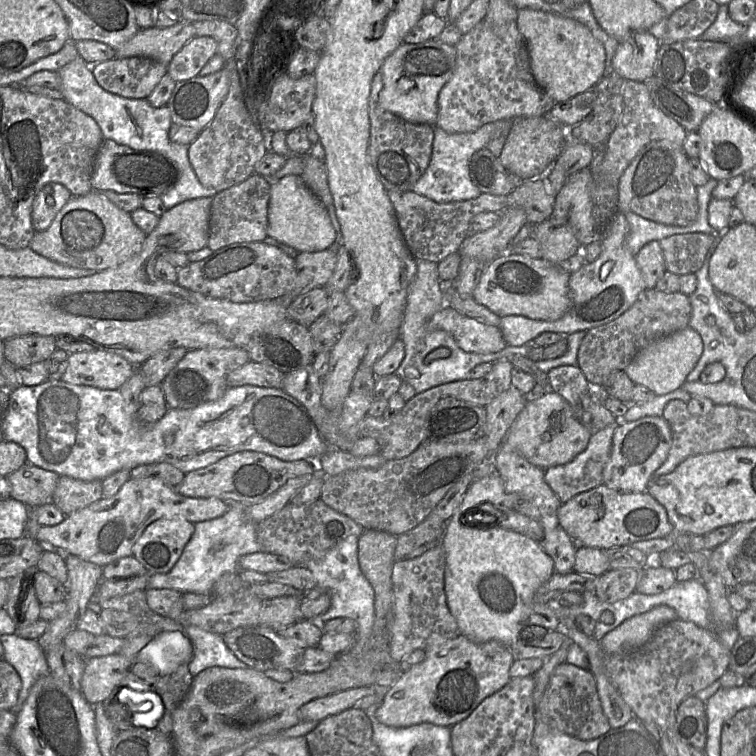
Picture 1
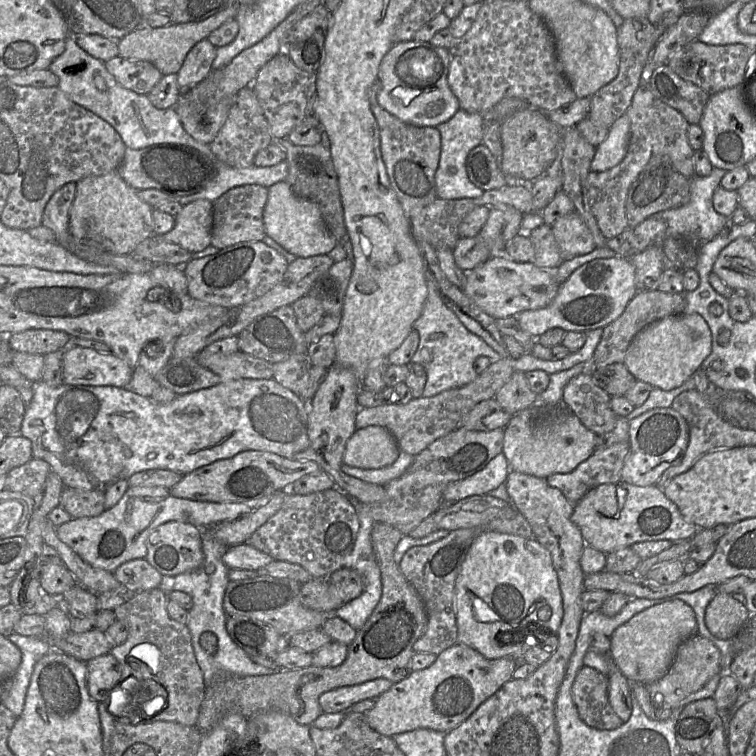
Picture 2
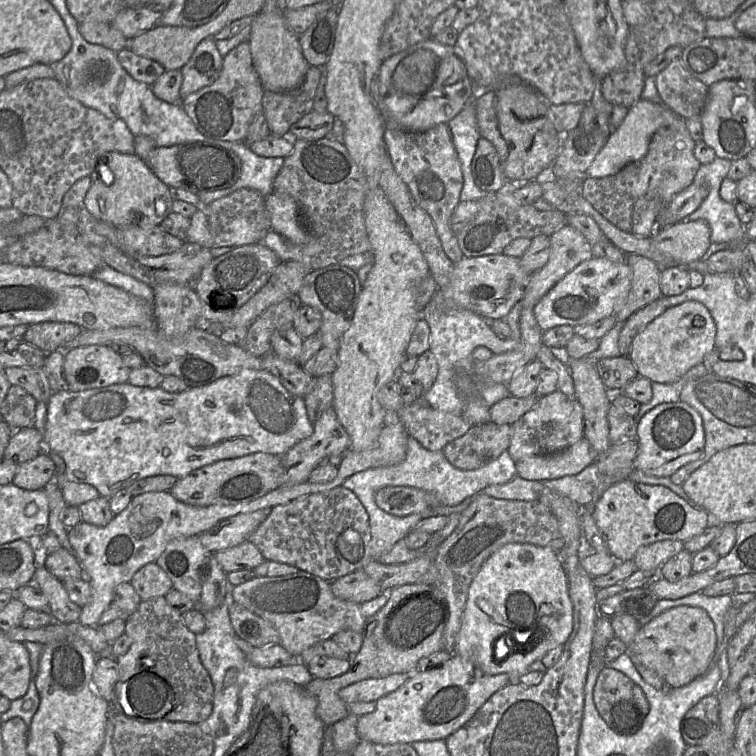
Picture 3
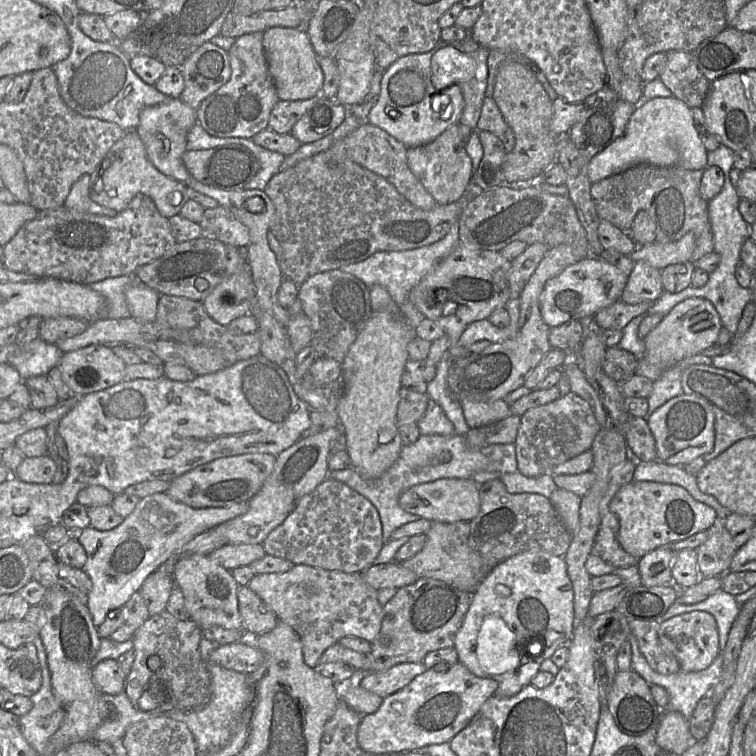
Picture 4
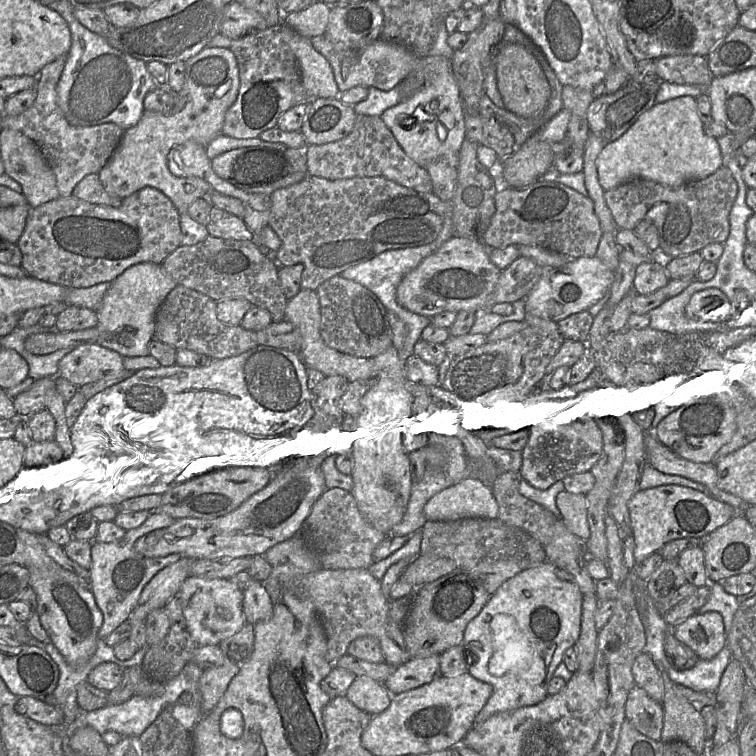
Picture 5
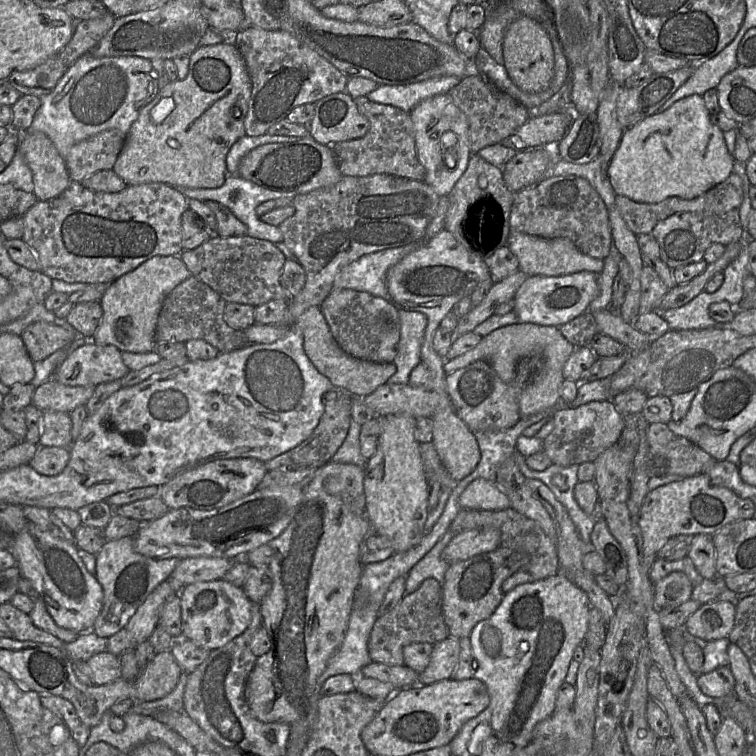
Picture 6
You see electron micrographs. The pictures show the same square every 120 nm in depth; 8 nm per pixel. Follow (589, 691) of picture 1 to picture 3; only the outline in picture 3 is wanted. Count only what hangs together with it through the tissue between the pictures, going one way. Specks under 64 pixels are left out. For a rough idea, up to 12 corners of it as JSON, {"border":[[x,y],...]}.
{"border":[[604,667],[593,702],[607,725],[636,733],[650,710],[641,687]]}

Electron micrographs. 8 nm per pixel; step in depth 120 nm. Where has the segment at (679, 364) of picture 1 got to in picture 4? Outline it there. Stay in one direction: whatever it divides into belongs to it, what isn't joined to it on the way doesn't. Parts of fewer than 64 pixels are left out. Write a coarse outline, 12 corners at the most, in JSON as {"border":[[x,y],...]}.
{"border":[[685,299],[643,338],[643,358],[667,370],[714,345],[709,300]]}

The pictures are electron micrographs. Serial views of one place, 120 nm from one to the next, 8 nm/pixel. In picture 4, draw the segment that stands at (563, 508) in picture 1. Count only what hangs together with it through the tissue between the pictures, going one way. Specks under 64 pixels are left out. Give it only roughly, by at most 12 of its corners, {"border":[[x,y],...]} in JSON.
{"border":[[622,486],[609,508],[638,559],[707,531],[713,508],[685,489]]}

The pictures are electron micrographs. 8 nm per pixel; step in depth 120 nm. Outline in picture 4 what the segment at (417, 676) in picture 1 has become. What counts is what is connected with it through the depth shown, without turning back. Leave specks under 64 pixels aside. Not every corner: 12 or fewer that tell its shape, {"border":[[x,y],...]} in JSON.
{"border":[[460,662],[427,669],[362,716],[358,744],[449,743],[497,688]]}

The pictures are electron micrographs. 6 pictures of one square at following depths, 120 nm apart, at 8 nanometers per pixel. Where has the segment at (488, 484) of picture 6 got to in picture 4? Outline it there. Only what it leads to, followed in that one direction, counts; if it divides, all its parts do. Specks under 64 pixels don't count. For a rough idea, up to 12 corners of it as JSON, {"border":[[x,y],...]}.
{"border":[[473,479],[406,489],[404,511],[430,522],[469,522],[480,511]]}

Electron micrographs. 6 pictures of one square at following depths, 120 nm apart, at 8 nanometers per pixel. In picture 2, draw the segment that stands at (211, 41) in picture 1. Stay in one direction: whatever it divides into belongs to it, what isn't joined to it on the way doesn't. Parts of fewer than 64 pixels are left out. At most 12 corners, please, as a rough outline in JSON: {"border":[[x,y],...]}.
{"border":[[196,43],[177,72],[180,92],[210,75],[216,47]]}

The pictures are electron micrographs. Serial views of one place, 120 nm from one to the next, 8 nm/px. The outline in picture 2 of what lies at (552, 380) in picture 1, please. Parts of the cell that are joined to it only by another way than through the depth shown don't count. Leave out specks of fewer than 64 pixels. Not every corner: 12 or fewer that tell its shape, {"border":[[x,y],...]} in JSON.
{"border":[[593,376],[564,387],[562,405],[598,437],[614,429],[611,396]]}

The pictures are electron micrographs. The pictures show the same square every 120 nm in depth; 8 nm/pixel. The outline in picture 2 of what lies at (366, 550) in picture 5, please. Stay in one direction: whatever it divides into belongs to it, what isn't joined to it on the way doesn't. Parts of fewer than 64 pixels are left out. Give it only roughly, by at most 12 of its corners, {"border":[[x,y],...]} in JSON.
{"border":[[339,488],[297,495],[248,539],[313,579],[344,568],[360,528]]}

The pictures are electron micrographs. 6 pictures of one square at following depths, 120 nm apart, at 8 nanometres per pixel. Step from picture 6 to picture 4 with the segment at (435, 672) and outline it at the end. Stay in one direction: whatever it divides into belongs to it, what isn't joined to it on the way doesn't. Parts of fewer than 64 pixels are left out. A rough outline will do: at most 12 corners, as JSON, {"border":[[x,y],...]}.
{"border":[[402,663],[364,675],[359,684],[385,698],[407,686],[427,667]]}

